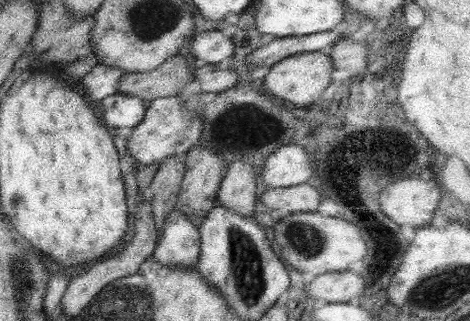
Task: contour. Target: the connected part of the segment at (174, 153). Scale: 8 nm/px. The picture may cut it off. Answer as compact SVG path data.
M181 97L156 98L146 103L146 112L140 123L133 127L127 137L126 150L138 163L148 165L168 157L183 157L191 148L197 146L197 139L202 133L200 109L185 109Z

